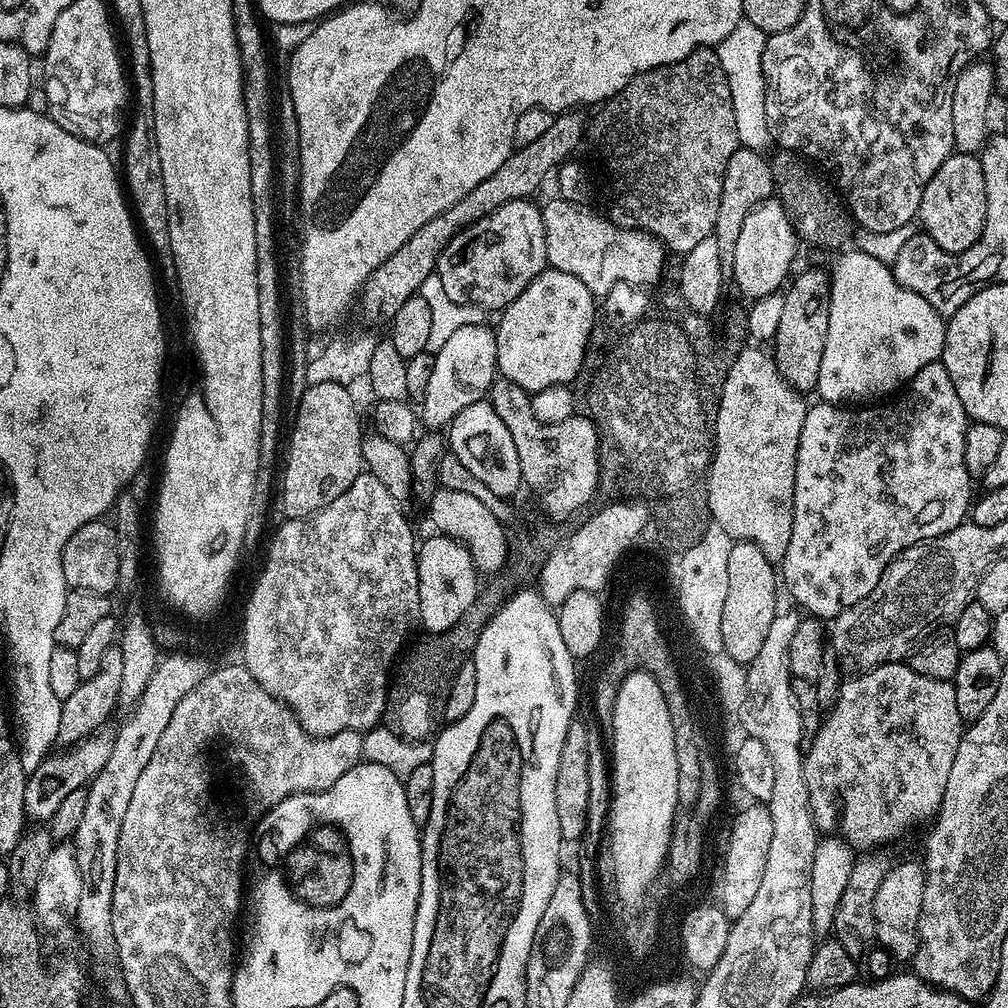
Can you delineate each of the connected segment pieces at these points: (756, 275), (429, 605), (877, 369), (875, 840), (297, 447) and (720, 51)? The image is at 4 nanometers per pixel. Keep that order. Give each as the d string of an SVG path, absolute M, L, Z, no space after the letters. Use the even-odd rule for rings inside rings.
M769 198L754 206L754 210L746 214L746 222L742 224L742 231L738 234L738 246L734 246L734 262L730 269L731 283L733 280L737 290L748 296L747 298L780 292L793 271L796 242L798 243L796 229L788 216L788 211L778 199Z
M432 534L428 541L419 545L418 598L420 599L420 624L425 633L450 630L470 609L478 591L478 573L472 561L468 545L443 534Z
M849 250L841 251L839 255L837 255L841 256L833 262L832 268L830 267L826 346L822 350L822 370L818 374L815 391L817 393L820 392L819 399L821 401L841 406L856 406L861 402L880 402L885 398L891 397L897 390L903 389L908 381L914 378L914 374L918 374L918 370L922 370L922 366L937 363L944 354L944 325L946 320L945 317L938 314L938 310L934 310L934 306L930 306L930 302L926 302L926 298L922 298L922 294L914 294L914 290L906 290L903 288L894 278L891 267L889 267L887 263L879 261L877 258L872 258L869 254L859 250L848 251Z
M908 663L880 664L876 668L853 675L845 679L840 686L840 693L834 706L827 709L821 719L820 729L811 737L804 753L804 777L806 790L810 794L810 814L816 824L817 833L835 834L846 841L854 850L880 850L883 844L892 844L900 840L915 824L923 820L931 821L940 810L942 794L946 794L946 782L950 778L950 766L954 766L954 754L958 754L960 740L964 737L966 721L958 714L958 698L956 686L951 680L935 680L926 678L912 669Z
M325 382L317 385L307 385L300 396L300 405L296 408L296 421L292 424L292 433L288 436L288 453L283 453L284 481L279 481L280 508L290 520L307 520L308 517L321 512L338 494L346 494L350 486L364 468L362 442L365 429L360 429L360 412L356 409L356 400L349 389L338 382Z
M741 19L740 24L734 26L734 30L730 30L730 34L726 34L726 38L722 38L722 42L715 45L714 48L714 51L718 54L718 62L726 74L726 82L730 86L730 98L734 106L734 122L738 130L740 147L763 153L767 153L769 151L768 147L771 146L772 148L774 144L772 135L768 129L768 123L766 122L766 94L768 93L768 84L764 80L762 54L764 53L767 41L768 36L758 26L754 26L748 20Z

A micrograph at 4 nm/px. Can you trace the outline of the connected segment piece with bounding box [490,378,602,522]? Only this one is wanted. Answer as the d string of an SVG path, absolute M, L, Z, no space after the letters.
M503 378L497 379L490 389L490 402L506 422L506 430L510 430L510 438L514 438L514 450L518 450L518 466L520 467L520 479L534 495L540 499L540 504L545 508L547 515L552 520L564 522L567 516L575 514L579 508L584 508L592 500L596 492L596 483L602 480L600 466L600 435L596 432L596 425L587 415L577 414L566 418L562 422L542 422L534 418L532 409L532 397L525 392L522 386Z

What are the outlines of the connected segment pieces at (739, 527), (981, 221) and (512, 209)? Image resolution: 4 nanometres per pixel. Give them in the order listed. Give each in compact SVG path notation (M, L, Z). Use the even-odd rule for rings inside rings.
M751 346L744 352L729 377L723 408L714 425L714 447L706 477L706 495L709 517L722 526L733 541L750 542L758 546L768 560L780 562L786 554L786 546L790 546L796 447L810 404L782 378L775 355L771 351L763 352L760 348L763 347Z
M953 151L922 190L918 224L923 235L929 236L943 252L965 252L978 242L986 226L987 205L986 174L982 174L979 155Z
M531 199L506 202L489 216L474 221L467 228L461 229L448 245L441 250L437 258L435 275L442 278L442 290L450 298L450 302L473 304L481 310L496 308L503 310L518 294L538 278L538 274L549 267L546 254L546 226L541 205L531 204Z

